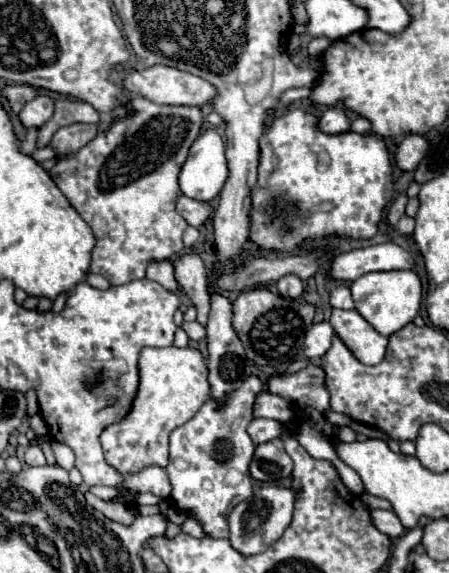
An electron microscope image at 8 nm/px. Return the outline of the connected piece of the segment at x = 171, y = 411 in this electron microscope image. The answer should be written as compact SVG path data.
M143 348L139 358L141 382L133 410L101 434L101 446L107 462L119 472L139 472L145 466L167 466L169 434L191 420L195 412L211 398L207 380L209 368L197 348Z

